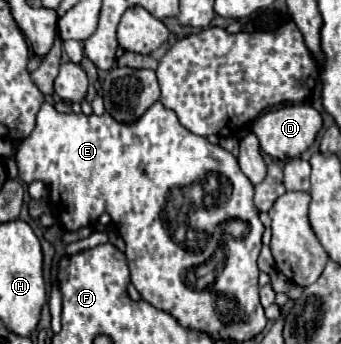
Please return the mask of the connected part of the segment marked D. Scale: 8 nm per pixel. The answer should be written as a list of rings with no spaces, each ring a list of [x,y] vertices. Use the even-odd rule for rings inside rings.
[[[293,104],[293,106],[281,106],[281,108],[273,108],[273,110],[263,112],[253,122],[253,132],[257,134],[261,150],[265,154],[285,162],[287,158],[297,158],[299,154],[303,154],[313,144],[317,132],[321,130],[321,124],[323,124],[321,114],[313,106]]]

